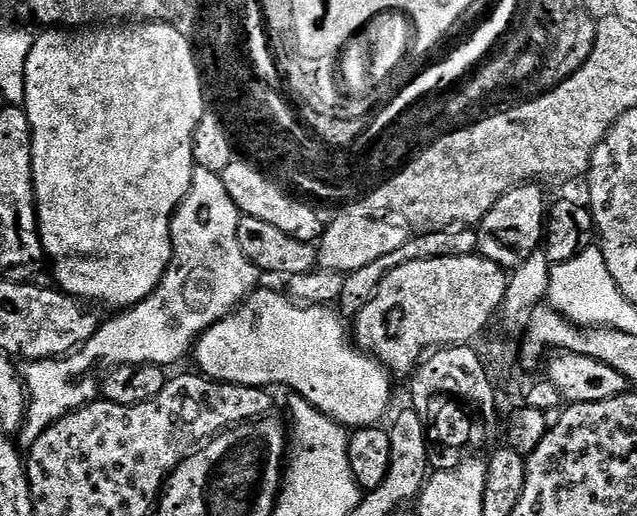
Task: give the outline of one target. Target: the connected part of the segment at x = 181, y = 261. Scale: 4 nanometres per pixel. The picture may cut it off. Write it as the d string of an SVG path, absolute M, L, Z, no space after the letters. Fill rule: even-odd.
M195 169L190 191L170 222L174 259L158 287L143 302L121 311L111 322L103 321L92 340L79 346L73 354L65 358L30 360L21 367L28 399L26 420L20 431L23 447L32 445L56 420L90 402L99 401L100 376L115 366L156 364L173 367L173 362L193 351L196 339L205 330L233 314L259 289L260 271L244 254L237 239L239 219L236 204L222 183L222 175Z

